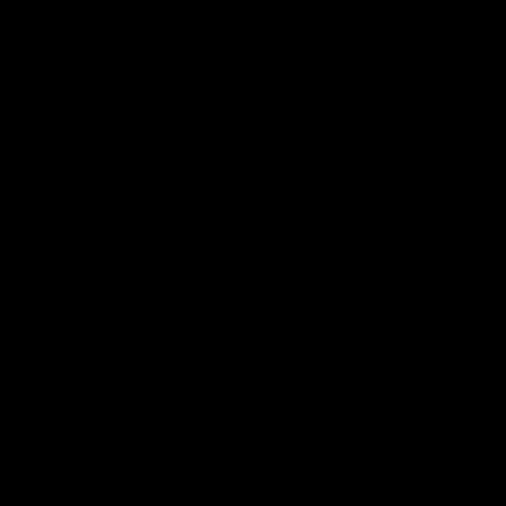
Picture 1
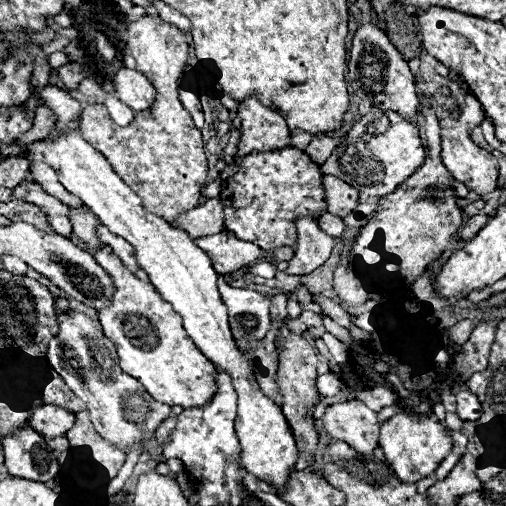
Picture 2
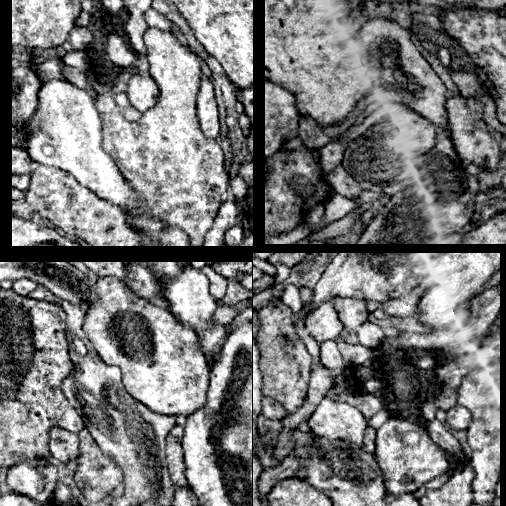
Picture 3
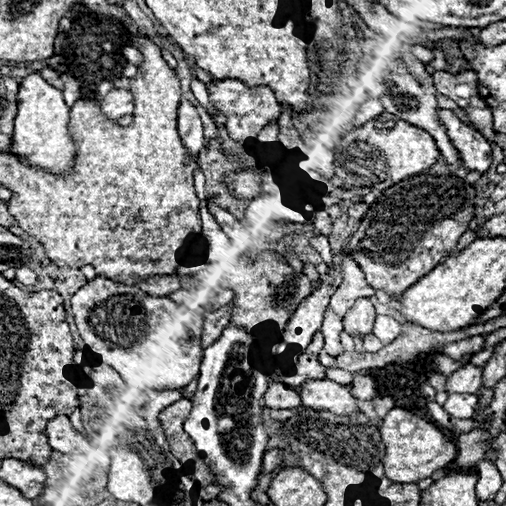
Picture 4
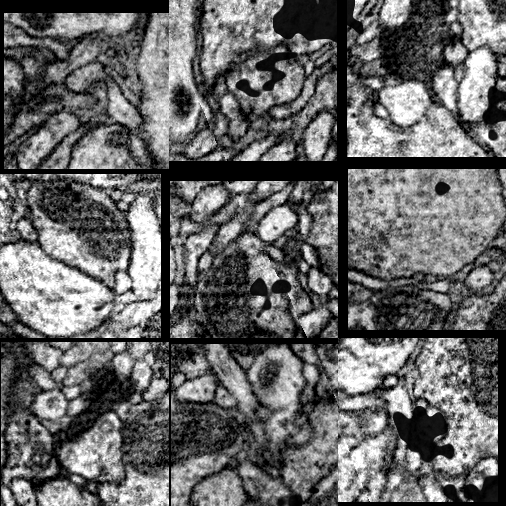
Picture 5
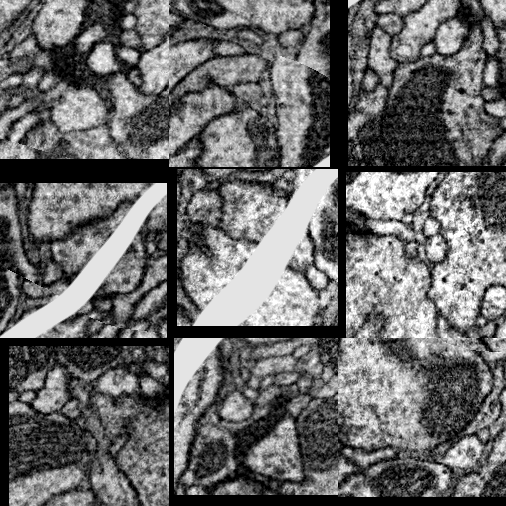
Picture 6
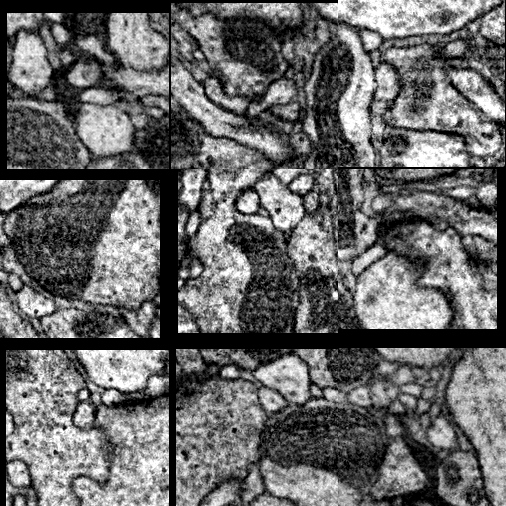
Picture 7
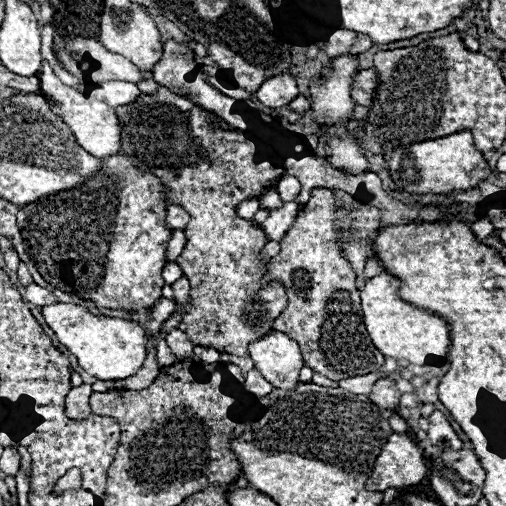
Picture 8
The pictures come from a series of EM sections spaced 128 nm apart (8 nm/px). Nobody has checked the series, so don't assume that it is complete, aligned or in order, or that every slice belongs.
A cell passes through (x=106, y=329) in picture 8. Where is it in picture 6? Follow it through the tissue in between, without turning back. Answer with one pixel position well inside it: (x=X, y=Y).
(x=387, y=179)

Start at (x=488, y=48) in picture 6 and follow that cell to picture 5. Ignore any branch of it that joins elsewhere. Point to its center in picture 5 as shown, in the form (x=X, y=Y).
(x=303, y=223)

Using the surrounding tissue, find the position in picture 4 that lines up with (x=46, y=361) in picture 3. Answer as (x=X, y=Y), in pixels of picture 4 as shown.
(x=40, y=350)

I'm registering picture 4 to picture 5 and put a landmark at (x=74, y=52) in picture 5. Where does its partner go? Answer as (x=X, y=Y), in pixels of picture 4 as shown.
(x=434, y=42)

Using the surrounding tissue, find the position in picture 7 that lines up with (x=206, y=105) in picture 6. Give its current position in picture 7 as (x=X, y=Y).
(x=438, y=116)

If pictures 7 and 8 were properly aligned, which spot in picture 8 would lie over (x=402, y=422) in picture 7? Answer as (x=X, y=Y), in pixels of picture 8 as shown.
(x=403, y=412)

